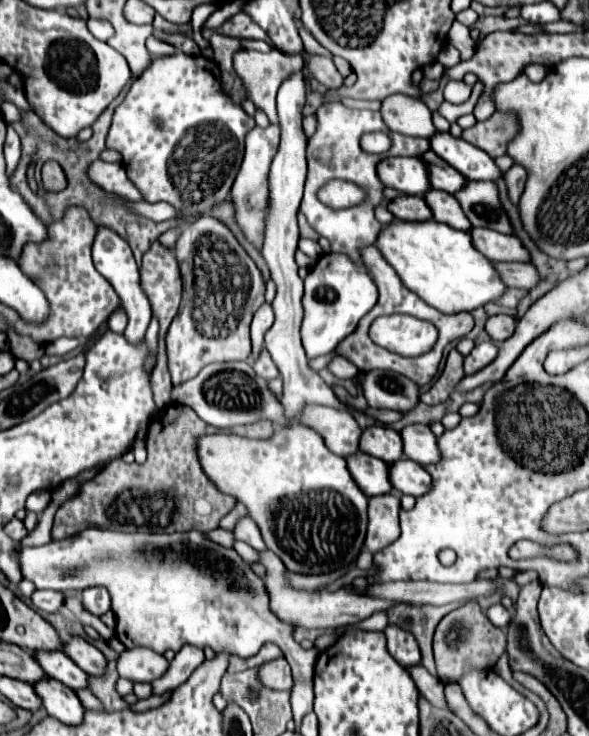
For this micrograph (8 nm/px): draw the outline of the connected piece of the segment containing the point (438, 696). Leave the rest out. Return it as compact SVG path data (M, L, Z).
M416 665L414 669L408 669L410 675L414 677L414 683L418 687L418 691L436 707L440 709L450 709L446 705L446 697L444 697L444 683L438 677L432 677L422 665Z

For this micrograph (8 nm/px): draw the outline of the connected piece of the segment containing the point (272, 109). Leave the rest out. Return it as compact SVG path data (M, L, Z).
M276 47L270 49L270 53L260 53L260 51L250 51L250 49L242 49L242 51L236 51L234 53L234 69L238 73L238 77L242 79L244 87L246 87L246 93L248 93L248 99L258 107L262 109L270 121L278 123L278 117L276 117L276 91L278 91L278 85L282 83L282 77L286 73L290 73L290 69L300 69L302 67L302 55L286 55L282 51L278 51Z

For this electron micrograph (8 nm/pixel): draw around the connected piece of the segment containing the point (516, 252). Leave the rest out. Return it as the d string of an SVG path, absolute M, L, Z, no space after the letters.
M472 229L472 241L474 247L482 251L482 255L490 257L492 261L520 261L530 263L530 251L524 247L524 243L516 235L502 235L494 233L492 229Z

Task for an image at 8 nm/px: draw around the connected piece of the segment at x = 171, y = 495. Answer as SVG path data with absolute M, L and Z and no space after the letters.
M170 405L166 409L162 409L154 421L150 421L150 429L148 429L148 439L146 439L146 447L148 447L148 459L146 463L124 463L124 461L112 461L110 465L106 465L106 469L102 469L94 479L84 481L80 485L80 491L68 499L64 505L60 505L60 509L56 511L54 517L54 529L52 529L52 537L64 539L66 535L74 535L78 531L82 531L84 527L98 527L98 529L110 529L110 531L142 531L142 533L176 533L176 531L190 531L190 529L200 529L200 531L212 531L218 527L220 519L234 509L236 499L232 495L226 495L222 491L218 491L218 487L206 477L200 459L198 459L198 439L204 435L214 435L220 429L212 427L208 423L204 423L190 407L186 405Z

